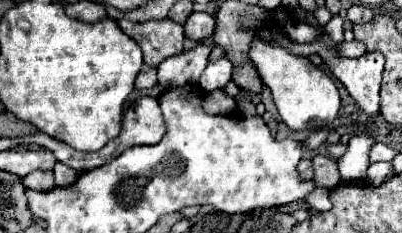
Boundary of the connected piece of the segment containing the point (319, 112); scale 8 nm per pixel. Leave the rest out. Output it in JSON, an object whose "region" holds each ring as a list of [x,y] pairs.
{"region":[[[253,39],[249,57],[255,63],[265,85],[269,85],[277,111],[289,129],[297,131],[307,127],[316,128],[335,121],[341,109],[339,91],[335,83],[319,67],[315,67],[307,57],[287,53],[281,47],[265,45],[259,39]]]}

